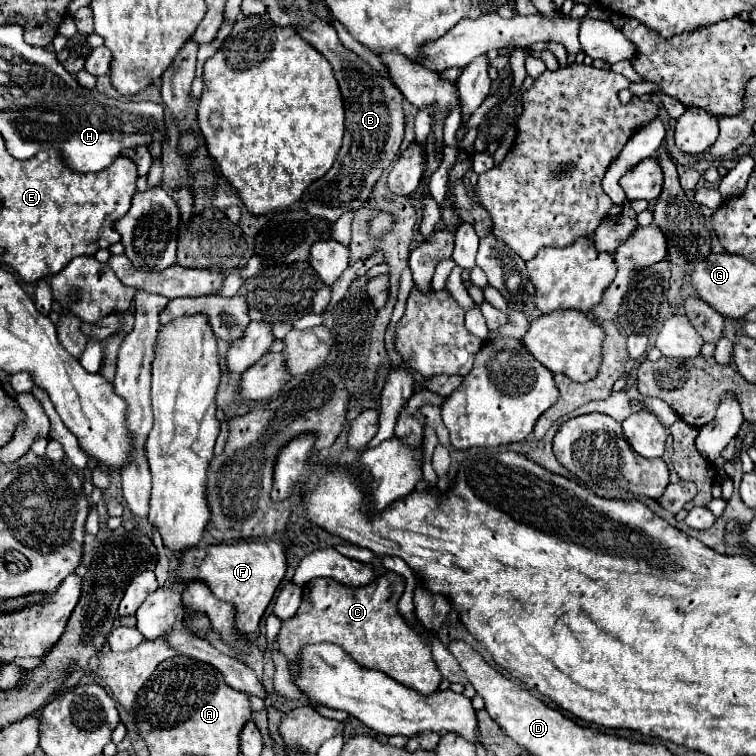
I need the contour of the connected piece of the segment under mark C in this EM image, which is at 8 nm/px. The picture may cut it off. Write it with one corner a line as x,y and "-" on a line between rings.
386,571
376,577
370,585
348,587
330,577
318,577
304,585
304,601
296,615
288,621
282,621
278,633
278,645
288,661
292,679
296,679
296,655
300,647
312,643
336,643
362,667
378,669
388,673
394,681
404,687
414,689
420,695
430,695
438,689
442,675
436,669
430,647
422,641
420,635
406,623
398,611
398,601
404,593
404,577

